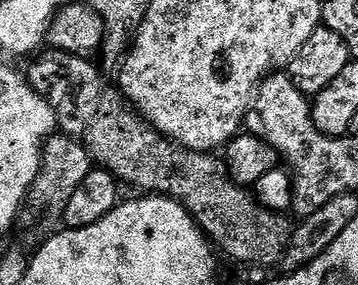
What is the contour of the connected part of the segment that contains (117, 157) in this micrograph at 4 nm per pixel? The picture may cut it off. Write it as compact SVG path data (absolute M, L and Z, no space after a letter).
M44 50L33 60L36 61L26 68L27 82L39 96L47 99L56 115L59 131L83 144L93 161L111 172L121 185L133 184L134 187L141 188L141 193L159 194L176 200L195 218L205 236L219 251L221 248L230 259L237 260L243 266L256 265L271 269L272 264L279 265L283 261L288 243L292 241L293 221L288 221L289 217L285 213L264 208L249 189L238 187L228 175L227 163L220 161L219 164L213 153L194 152L189 148L179 147L166 139L161 132L155 132L144 117L138 115L136 109L124 99L119 87L113 81L111 84L103 76L105 73L91 64L91 59L69 52Z

